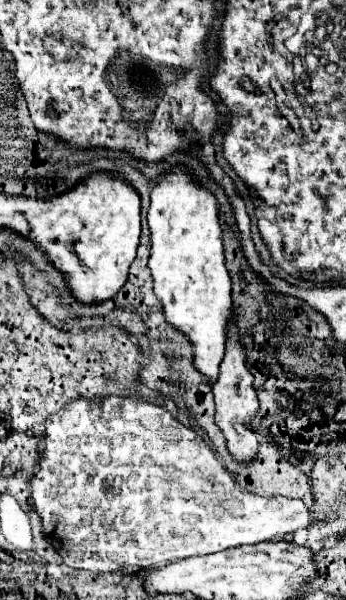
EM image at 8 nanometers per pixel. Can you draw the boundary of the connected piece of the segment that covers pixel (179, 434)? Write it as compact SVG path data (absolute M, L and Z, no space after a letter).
M106 394L102 398L74 398L70 400L62 410L56 414L48 416L44 420L44 442L40 446L40 458L38 458L38 470L30 478L30 498L32 506L36 506L38 516L42 518L42 532L44 536L52 538L54 550L62 556L64 564L70 568L78 570L88 570L88 572L142 572L150 568L162 568L162 564L170 564L182 558L190 556L204 556L212 552L220 552L226 548L234 546L244 546L244 544L258 544L274 538L282 538L288 532L296 532L300 528L308 528L312 524L312 516L302 504L302 500L294 498L264 498L264 496L254 496L250 492L242 492L232 484L232 478L224 464L214 456L214 450L204 442L204 438L192 430L182 426L164 406L154 404L144 400L138 394L130 396L118 396L118 394Z

